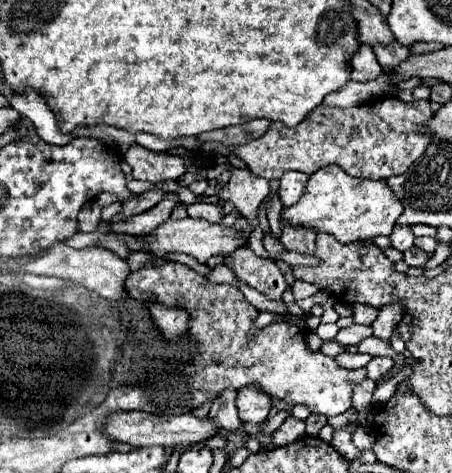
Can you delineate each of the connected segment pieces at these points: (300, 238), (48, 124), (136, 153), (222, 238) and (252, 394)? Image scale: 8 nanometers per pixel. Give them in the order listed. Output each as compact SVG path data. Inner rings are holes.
M282 225L282 237L280 241L284 243L286 249L294 249L300 253L314 253L314 241L316 241L316 233L312 233L312 229L300 229L300 225Z
M24 89L24 93L12 93L10 105L22 117L26 117L34 123L36 133L46 143L66 145L72 139L72 135L60 133L60 129L56 125L56 115L52 113L52 109L48 109L48 105L46 105L44 97L40 97L40 93L32 93L30 89Z
M130 145L124 153L126 163L132 167L134 179L158 183L168 179L178 179L184 175L184 159L170 153L154 153L140 145Z
M186 217L186 219L180 219L180 221L174 221L174 219L168 219L164 225L160 225L154 235L148 235L144 237L146 243L148 243L148 251L150 253L156 253L156 255L166 255L166 253L188 253L192 257L196 257L202 265L206 265L206 261L210 257L216 257L216 255L228 255L244 245L248 245L248 239L250 239L250 233L246 231L238 231L234 227L228 227L224 223L208 223L208 221L200 221L200 219L192 219L192 217Z
M240 389L236 405L242 421L264 423L272 409L272 397L268 397L268 393L260 393L260 389Z

